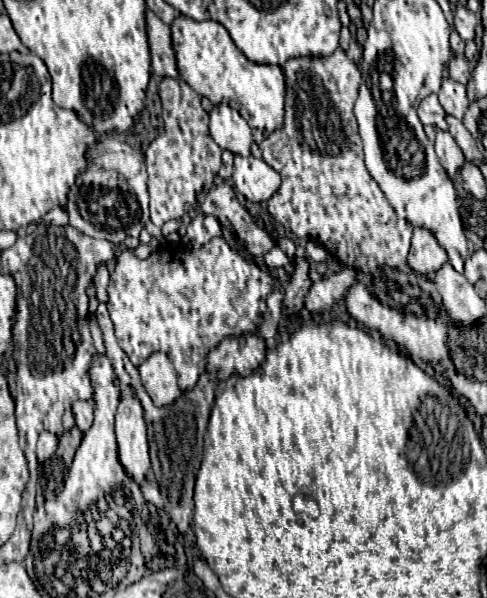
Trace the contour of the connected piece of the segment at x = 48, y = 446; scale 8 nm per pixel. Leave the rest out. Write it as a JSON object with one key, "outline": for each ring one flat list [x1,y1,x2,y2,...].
{"outline":[[42,432,40,438,38,438,38,448,36,448,38,462,42,464,44,460,48,460,56,452,56,446,58,446,58,438,50,432]]}

